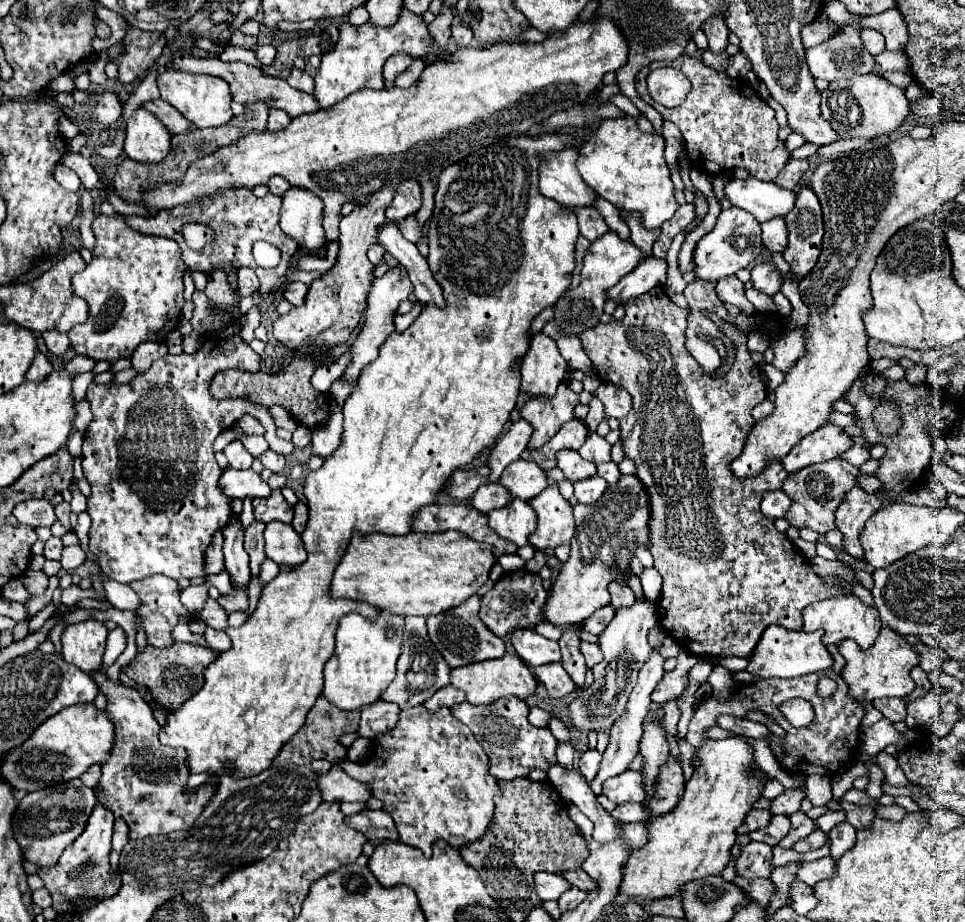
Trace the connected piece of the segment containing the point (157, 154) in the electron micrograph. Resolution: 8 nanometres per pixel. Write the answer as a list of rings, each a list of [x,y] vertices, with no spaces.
[[[138,107],[126,121],[124,153],[142,163],[162,161],[170,151],[170,137],[162,121],[156,121],[148,109]]]

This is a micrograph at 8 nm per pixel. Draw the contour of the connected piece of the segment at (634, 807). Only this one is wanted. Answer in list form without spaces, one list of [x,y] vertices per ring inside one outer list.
[[[622,803],[612,811],[612,815],[622,823],[642,823],[648,819],[648,811],[642,803]]]

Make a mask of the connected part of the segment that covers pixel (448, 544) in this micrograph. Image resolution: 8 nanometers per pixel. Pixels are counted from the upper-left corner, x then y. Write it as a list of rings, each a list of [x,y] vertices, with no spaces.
[[[354,533],[340,565],[334,571],[332,593],[378,605],[394,615],[438,615],[470,599],[490,575],[496,557],[490,545],[482,545],[462,533],[408,533],[402,537],[384,533]]]

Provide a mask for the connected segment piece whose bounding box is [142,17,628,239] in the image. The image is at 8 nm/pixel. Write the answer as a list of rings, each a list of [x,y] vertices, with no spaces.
[[[592,17],[588,23],[578,23],[574,21],[566,31],[550,31],[552,37],[546,39],[544,43],[494,43],[490,45],[488,49],[478,49],[478,47],[460,47],[456,49],[446,61],[436,61],[436,63],[430,63],[426,65],[426,69],[422,71],[420,79],[410,87],[410,89],[400,89],[400,87],[392,87],[392,89],[380,89],[380,91],[372,91],[372,89],[360,89],[358,93],[352,93],[350,97],[346,97],[346,101],[340,101],[338,105],[330,107],[330,109],[320,109],[316,113],[306,113],[302,117],[294,117],[290,121],[290,125],[286,129],[280,129],[280,131],[250,131],[246,137],[240,137],[234,145],[226,145],[226,147],[220,147],[216,153],[204,157],[204,159],[198,159],[194,161],[186,175],[178,181],[164,181],[164,183],[158,183],[154,185],[152,189],[144,191],[142,193],[142,199],[144,199],[144,205],[150,207],[150,209],[174,209],[178,205],[190,205],[194,201],[202,201],[206,197],[214,197],[218,193],[224,193],[226,189],[254,189],[262,183],[268,183],[270,177],[274,175],[282,175],[292,187],[302,187],[302,189],[308,189],[312,191],[314,195],[318,195],[324,203],[324,231],[326,231],[326,239],[336,239],[338,237],[338,223],[340,219],[344,217],[342,215],[342,205],[348,203],[348,201],[354,201],[354,199],[366,199],[370,197],[370,193],[376,193],[378,189],[382,189],[382,181],[394,181],[394,185],[398,187],[398,175],[400,179],[406,179],[406,177],[416,177],[418,175],[434,175],[434,173],[440,173],[442,169],[466,159],[470,153],[478,151],[480,147],[486,147],[490,143],[494,143],[496,139],[502,139],[506,135],[522,135],[526,133],[534,123],[540,123],[544,121],[544,117],[550,117],[554,111],[566,111],[578,103],[584,103],[590,93],[602,83],[602,77],[604,73],[608,71],[616,71],[620,69],[624,63],[626,63],[626,57],[628,57],[628,45],[622,37],[622,33],[618,31],[618,27],[608,19],[608,17]]]

